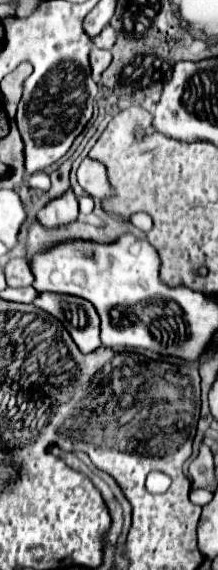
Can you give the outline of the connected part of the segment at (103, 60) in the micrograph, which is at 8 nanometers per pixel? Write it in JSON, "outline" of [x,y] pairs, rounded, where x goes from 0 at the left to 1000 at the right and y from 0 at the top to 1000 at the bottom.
{"outline":[[[422,84],[413,91],[413,119],[422,119],[422,137],[450,140],[468,133],[468,126],[495,119],[514,105],[514,95],[495,88],[450,88],[450,84]]]}

